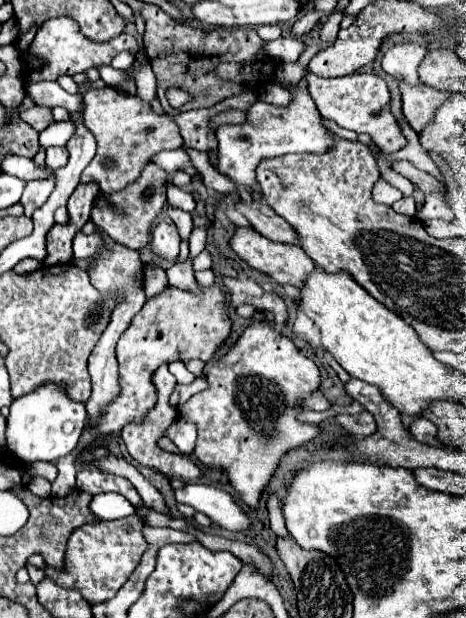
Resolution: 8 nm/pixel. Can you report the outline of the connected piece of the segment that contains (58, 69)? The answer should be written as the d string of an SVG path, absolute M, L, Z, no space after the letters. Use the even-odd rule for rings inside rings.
M59 17L59 19L49 19L43 23L43 27L37 31L29 51L37 57L41 57L43 61L47 61L47 67L43 67L41 71L35 71L35 73L29 73L29 75L23 75L25 83L27 81L39 81L39 79L51 79L55 81L59 75L75 75L75 73L81 73L89 67L103 67L103 65L109 65L111 59L121 53L121 51L129 51L129 53L139 53L139 45L135 41L135 37L131 35L125 35L121 33L119 37L111 39L111 41L105 41L105 43L95 43L87 37L83 37L79 33L79 27L75 21L71 21L69 17Z

